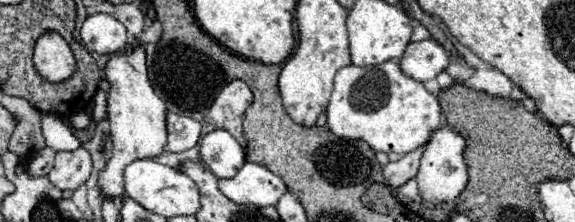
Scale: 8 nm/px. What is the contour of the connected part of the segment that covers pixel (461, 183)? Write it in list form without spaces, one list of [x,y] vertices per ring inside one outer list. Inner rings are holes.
[[[446,126],[432,134],[430,142],[424,146],[420,170],[416,176],[418,192],[420,192],[422,200],[426,200],[430,204],[440,204],[440,202],[452,202],[462,194],[462,190],[468,184],[468,172],[466,172],[466,164],[462,158],[464,148],[466,148],[464,138]]]

